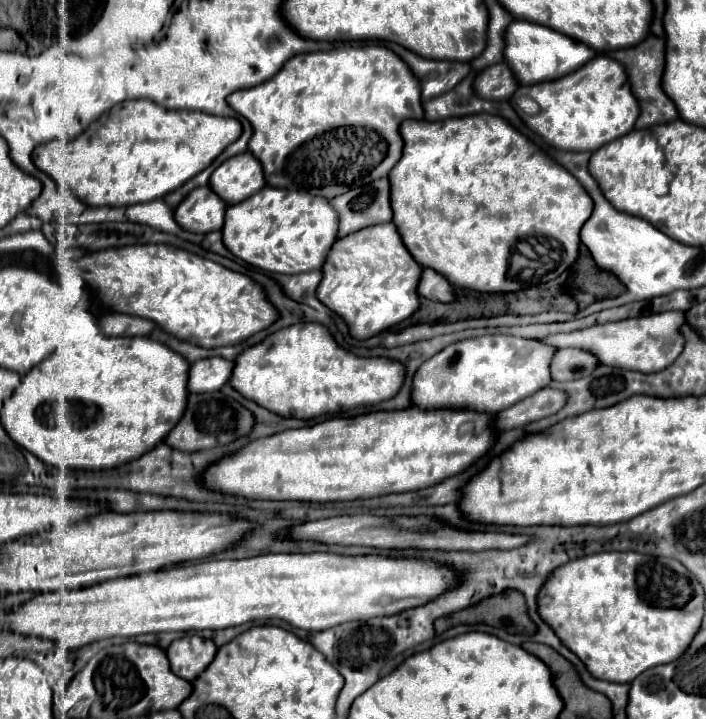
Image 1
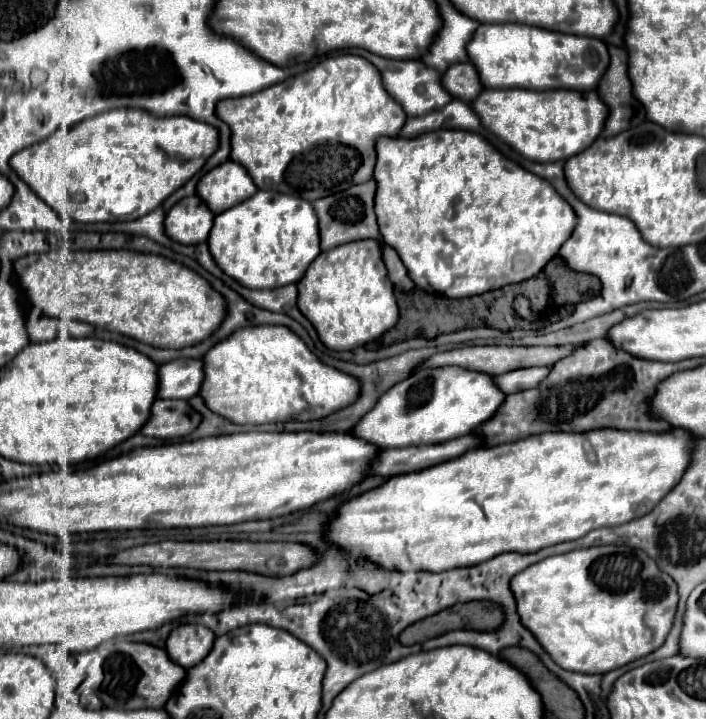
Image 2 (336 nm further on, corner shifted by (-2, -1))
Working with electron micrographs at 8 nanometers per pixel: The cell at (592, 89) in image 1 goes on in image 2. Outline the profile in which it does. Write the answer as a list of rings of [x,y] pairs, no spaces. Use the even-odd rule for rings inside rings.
[[[484,90],[470,106],[492,134],[532,162],[558,162],[580,154],[600,136],[608,116],[596,90]]]

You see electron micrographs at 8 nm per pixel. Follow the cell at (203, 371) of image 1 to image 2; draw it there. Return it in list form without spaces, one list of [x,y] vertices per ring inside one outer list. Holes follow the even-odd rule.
[[[178,358],[158,368],[158,398],[188,400],[200,392],[204,382],[204,362],[194,358]]]

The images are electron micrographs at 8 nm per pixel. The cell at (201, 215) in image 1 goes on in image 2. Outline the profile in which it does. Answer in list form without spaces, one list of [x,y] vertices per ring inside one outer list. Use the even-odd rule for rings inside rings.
[[[186,196],[166,214],[166,234],[176,242],[200,244],[208,240],[214,224],[214,212],[202,202],[200,196]]]

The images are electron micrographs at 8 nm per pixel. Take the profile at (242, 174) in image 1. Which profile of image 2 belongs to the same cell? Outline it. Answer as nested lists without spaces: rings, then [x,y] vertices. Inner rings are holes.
[[[228,160],[206,172],[198,182],[198,196],[210,206],[214,214],[220,214],[230,206],[250,198],[256,194],[256,190],[258,188],[254,186],[246,168],[238,166],[234,160]]]

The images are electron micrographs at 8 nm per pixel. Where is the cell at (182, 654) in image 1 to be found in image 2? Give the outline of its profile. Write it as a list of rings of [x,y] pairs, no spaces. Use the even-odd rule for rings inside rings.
[[[184,624],[170,632],[166,640],[168,656],[182,668],[192,668],[212,650],[214,632],[200,624]]]

